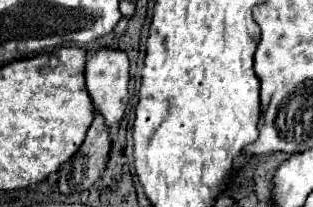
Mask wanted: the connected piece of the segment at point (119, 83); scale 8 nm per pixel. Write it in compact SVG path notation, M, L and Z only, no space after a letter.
M99 48L87 58L85 66L85 80L87 80L87 92L93 100L93 106L103 114L105 124L113 126L123 118L123 112L127 108L127 84L129 84L129 58L127 52L119 48Z

